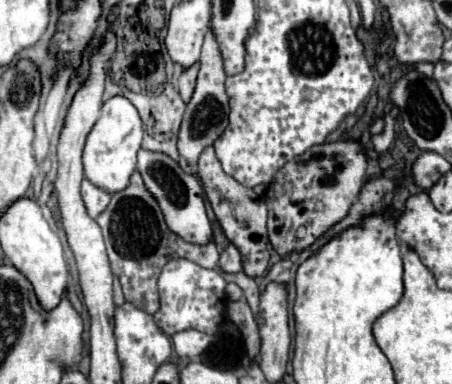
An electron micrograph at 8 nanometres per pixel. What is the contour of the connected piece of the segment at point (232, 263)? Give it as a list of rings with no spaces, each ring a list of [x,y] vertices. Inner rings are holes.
[[[230,244],[222,254],[220,254],[220,268],[224,272],[240,272],[242,270],[242,258],[240,252],[234,244]]]

